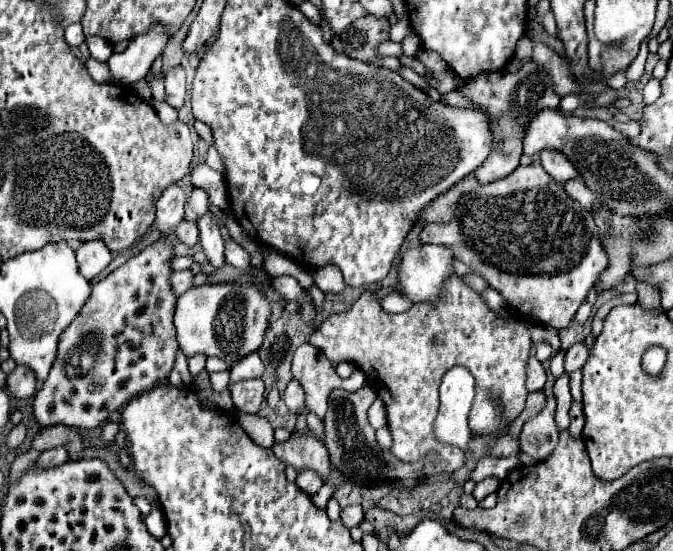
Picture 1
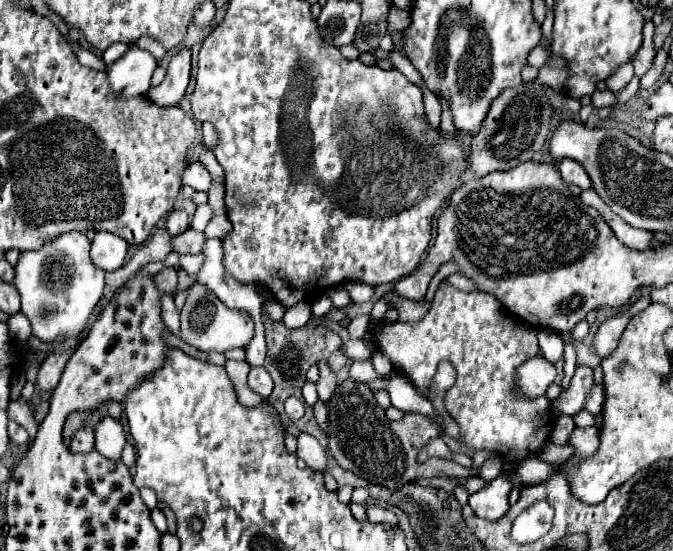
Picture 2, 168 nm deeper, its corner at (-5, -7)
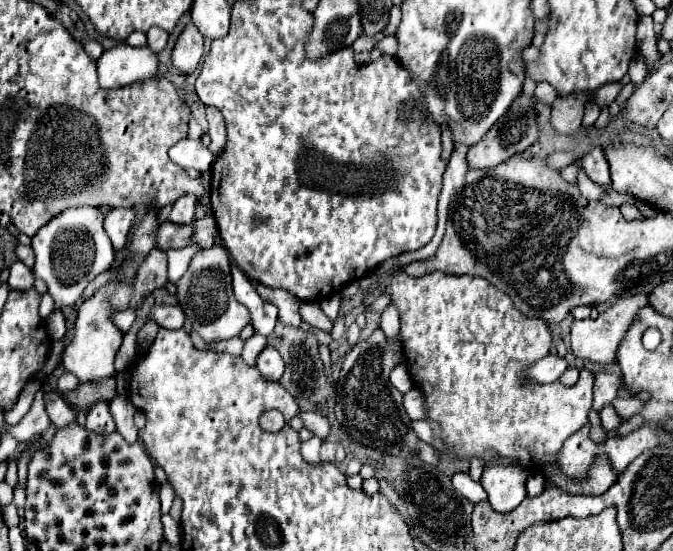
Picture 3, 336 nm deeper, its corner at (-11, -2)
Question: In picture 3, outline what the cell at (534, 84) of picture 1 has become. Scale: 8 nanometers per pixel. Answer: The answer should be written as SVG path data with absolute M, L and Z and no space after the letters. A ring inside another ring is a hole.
M519 95L515 99L515 103L511 105L511 109L489 129L489 133L485 133L485 137L477 145L469 147L467 165L471 169L495 167L495 165L507 161L509 157L527 151L535 141L537 141L537 113L535 113L535 107L533 107L533 99Z

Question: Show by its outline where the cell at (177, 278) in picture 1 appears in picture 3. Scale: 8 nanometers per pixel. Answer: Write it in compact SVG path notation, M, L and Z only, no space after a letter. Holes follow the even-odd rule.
M155 247L147 255L143 265L139 267L129 307L137 309L137 305L143 297L151 295L151 291L155 291L155 287L163 287L165 283L167 283L167 255L165 255L165 251Z

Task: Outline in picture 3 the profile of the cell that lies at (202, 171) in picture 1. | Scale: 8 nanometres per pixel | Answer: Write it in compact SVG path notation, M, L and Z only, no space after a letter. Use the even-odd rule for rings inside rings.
M189 137L173 145L169 149L169 157L183 169L197 169L199 173L211 171L211 165L215 161L215 155L209 151L207 145L203 145L199 139Z

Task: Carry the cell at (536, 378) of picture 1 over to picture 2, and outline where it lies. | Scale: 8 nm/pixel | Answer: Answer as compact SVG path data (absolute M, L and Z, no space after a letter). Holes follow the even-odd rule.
M543 356L529 358L517 368L517 386L529 398L539 398L555 380L555 366Z

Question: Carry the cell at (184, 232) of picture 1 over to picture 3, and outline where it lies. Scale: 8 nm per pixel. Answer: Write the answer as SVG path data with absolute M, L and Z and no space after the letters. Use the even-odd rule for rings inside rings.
M163 221L157 231L157 247L163 251L181 249L191 243L193 227L191 225L177 225L171 221Z

